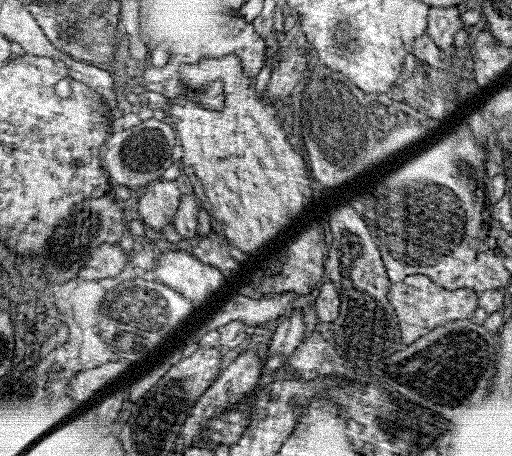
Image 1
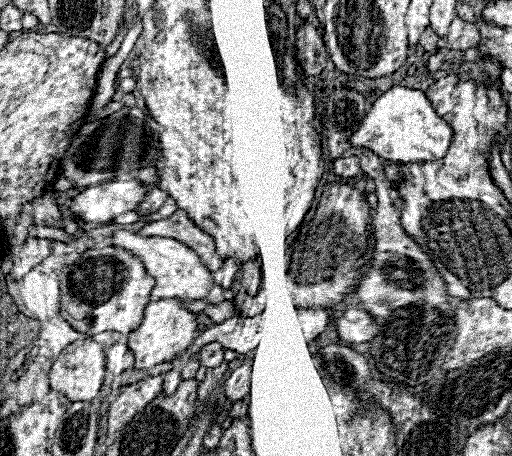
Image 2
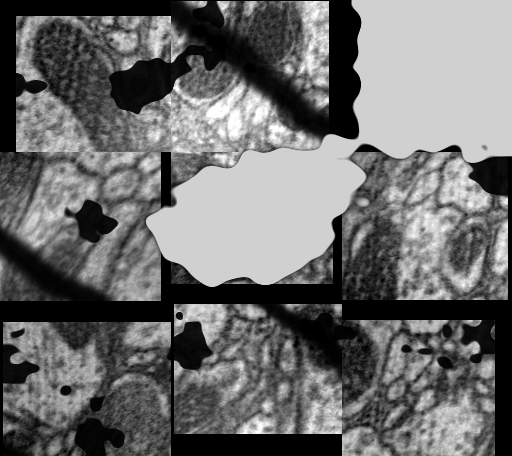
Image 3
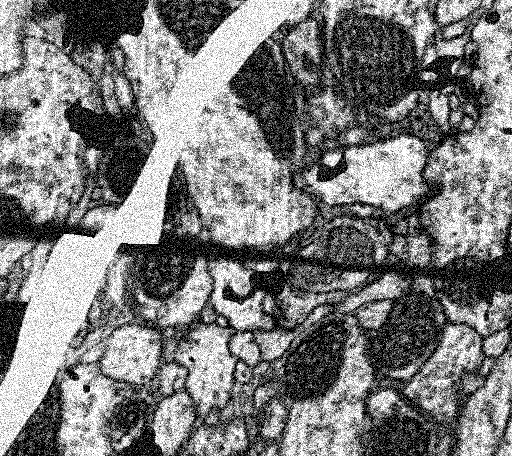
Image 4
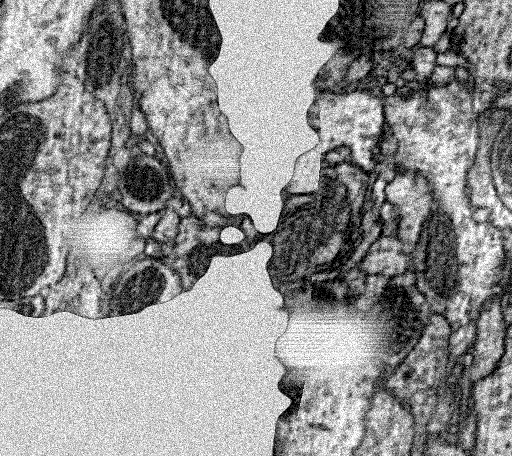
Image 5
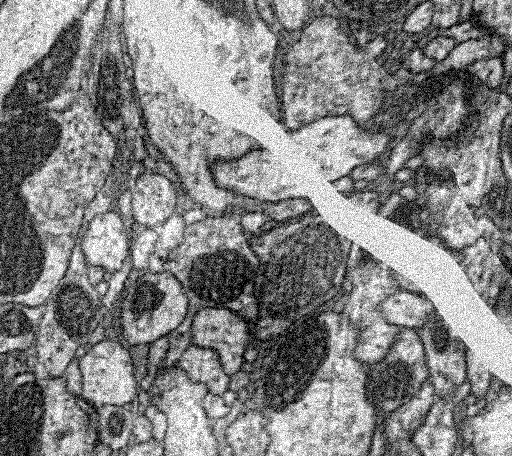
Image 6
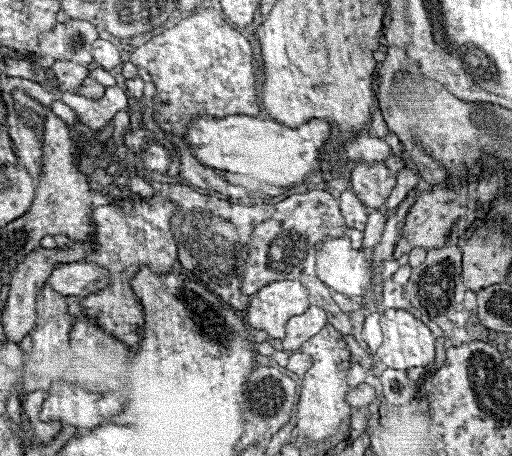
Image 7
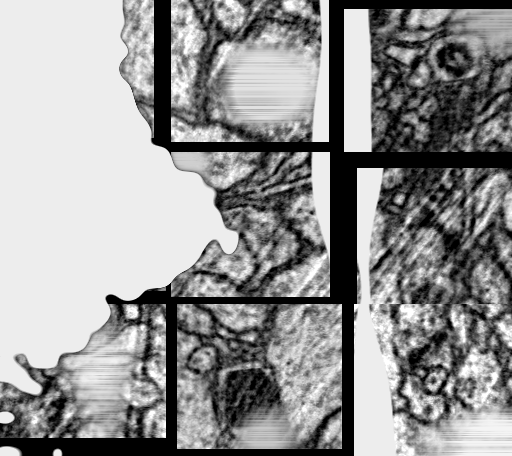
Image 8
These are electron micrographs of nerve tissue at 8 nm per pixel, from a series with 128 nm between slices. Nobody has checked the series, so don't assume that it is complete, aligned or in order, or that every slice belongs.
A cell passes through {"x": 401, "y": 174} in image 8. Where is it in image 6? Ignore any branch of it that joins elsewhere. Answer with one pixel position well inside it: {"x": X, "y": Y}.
{"x": 370, "y": 172}

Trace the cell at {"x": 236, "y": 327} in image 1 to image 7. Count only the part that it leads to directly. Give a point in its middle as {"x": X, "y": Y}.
{"x": 298, "y": 329}

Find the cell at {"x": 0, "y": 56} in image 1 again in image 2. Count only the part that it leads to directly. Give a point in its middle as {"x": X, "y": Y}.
{"x": 11, "y": 18}

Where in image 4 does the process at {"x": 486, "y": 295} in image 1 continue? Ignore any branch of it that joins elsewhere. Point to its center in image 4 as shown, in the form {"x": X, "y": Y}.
{"x": 495, "y": 345}

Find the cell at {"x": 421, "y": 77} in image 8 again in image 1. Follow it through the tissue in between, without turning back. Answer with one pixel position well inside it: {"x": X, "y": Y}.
{"x": 413, "y": 22}

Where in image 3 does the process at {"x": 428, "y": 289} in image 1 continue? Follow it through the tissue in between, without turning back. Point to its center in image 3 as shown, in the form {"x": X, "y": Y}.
{"x": 57, "y": 198}

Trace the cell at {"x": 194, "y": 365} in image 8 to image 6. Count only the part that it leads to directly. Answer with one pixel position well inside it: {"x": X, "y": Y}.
{"x": 215, "y": 408}

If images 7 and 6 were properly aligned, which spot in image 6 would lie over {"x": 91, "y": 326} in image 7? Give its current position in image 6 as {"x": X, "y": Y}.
{"x": 412, "y": 362}

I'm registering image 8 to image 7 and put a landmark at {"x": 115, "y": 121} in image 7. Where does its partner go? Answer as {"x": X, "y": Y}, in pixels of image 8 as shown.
{"x": 414, "y": 131}

